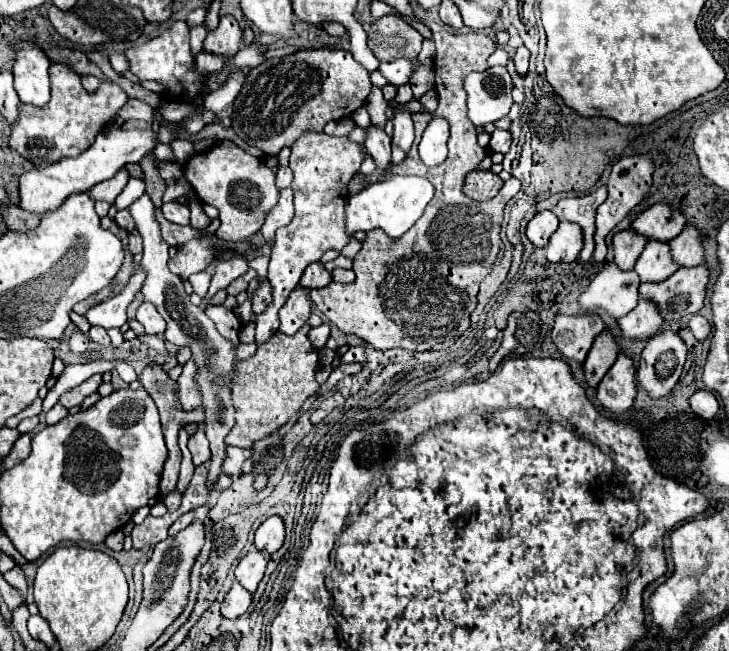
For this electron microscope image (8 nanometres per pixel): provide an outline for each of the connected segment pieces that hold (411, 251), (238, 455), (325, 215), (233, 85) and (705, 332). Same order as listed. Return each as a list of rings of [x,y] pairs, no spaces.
[[[431,20],[419,22],[433,32],[433,42],[437,46],[433,70],[439,106],[433,116],[447,118],[451,126],[449,156],[435,168],[423,168],[417,144],[431,120],[431,114],[413,114],[415,142],[403,164],[393,166],[393,170],[397,174],[415,174],[431,180],[435,186],[435,198],[415,226],[401,238],[393,240],[381,229],[367,232],[367,240],[353,260],[353,272],[357,276],[353,284],[329,284],[325,288],[311,290],[315,308],[325,314],[329,322],[337,324],[337,328],[345,334],[359,336],[375,350],[441,350],[449,348],[455,338],[469,328],[469,316],[477,306],[479,282],[499,260],[503,208],[519,192],[505,190],[505,200],[489,202],[477,202],[463,194],[465,176],[487,156],[487,152],[477,144],[475,126],[467,122],[467,94],[463,90],[463,78],[469,72],[487,68],[487,56],[497,48],[495,40],[483,34],[483,30],[487,29],[471,32],[474,30],[464,25],[456,32],[449,32],[443,24]]]
[[[227,446],[227,456],[225,456],[225,462],[223,462],[223,470],[231,476],[239,474],[241,472],[241,466],[245,462],[245,450],[243,448],[237,448],[237,446]]]
[[[307,130],[307,134],[301,134],[299,140],[291,146],[291,170],[293,170],[293,182],[291,188],[295,192],[295,216],[293,220],[279,228],[279,232],[275,234],[275,242],[273,242],[273,250],[271,250],[271,262],[269,262],[269,282],[273,286],[273,302],[265,308],[265,312],[261,312],[255,320],[257,324],[257,334],[255,334],[255,342],[263,344],[271,338],[271,334],[277,332],[279,326],[279,306],[283,306],[289,298],[289,294],[297,288],[303,270],[311,264],[317,262],[327,250],[343,250],[343,246],[349,242],[349,238],[345,236],[343,230],[343,214],[345,214],[345,202],[349,198],[349,180],[359,172],[361,162],[369,156],[365,144],[353,142],[349,136],[329,136],[323,130]]]
[[[249,66],[241,68],[241,72],[239,72],[239,74],[233,74],[223,88],[213,90],[213,92],[207,92],[207,94],[203,96],[203,106],[211,106],[211,112],[213,112],[215,116],[221,116],[221,112],[223,112],[229,104],[233,104],[235,96],[237,96],[239,90],[241,90],[243,76],[245,76],[249,70],[251,70]]]
[[[693,316],[689,320],[689,328],[693,330],[693,336],[697,340],[705,340],[709,334],[711,334],[711,324],[703,318],[703,316]]]

